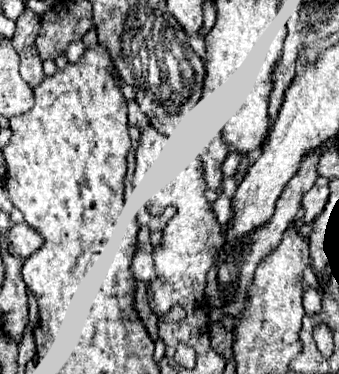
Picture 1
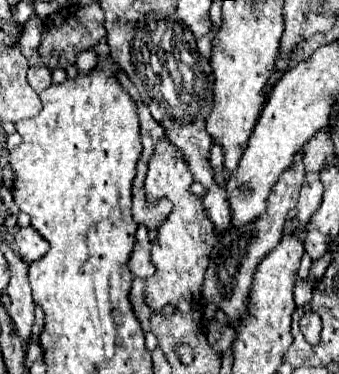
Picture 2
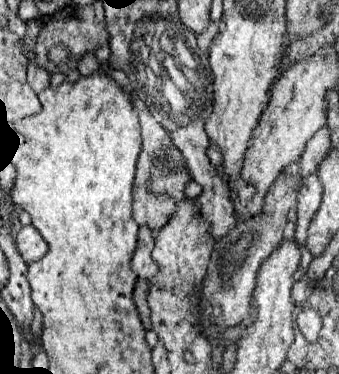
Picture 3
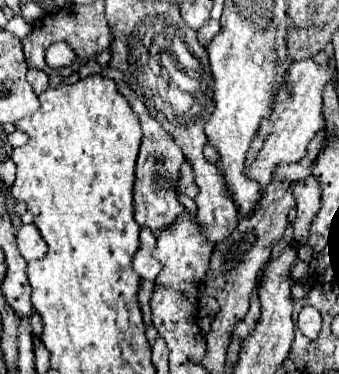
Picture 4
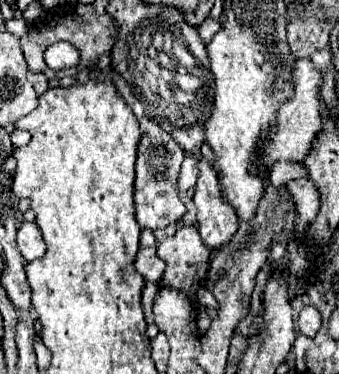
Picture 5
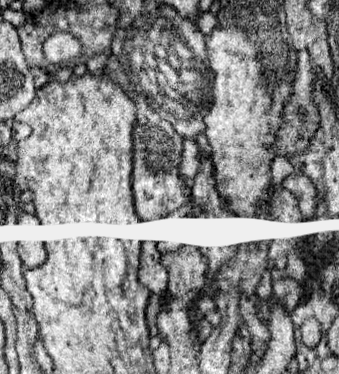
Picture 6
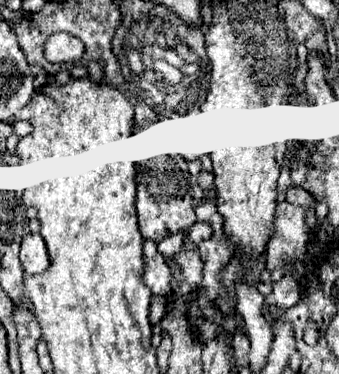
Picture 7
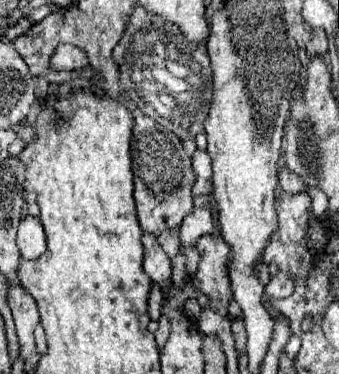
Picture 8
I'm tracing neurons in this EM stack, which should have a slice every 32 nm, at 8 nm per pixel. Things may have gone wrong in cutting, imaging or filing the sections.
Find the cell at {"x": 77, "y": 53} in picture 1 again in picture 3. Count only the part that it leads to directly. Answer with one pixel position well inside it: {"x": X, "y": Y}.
{"x": 88, "y": 66}

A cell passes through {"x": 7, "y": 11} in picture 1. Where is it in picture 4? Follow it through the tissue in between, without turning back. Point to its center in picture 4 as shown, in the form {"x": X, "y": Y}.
{"x": 32, "y": 12}

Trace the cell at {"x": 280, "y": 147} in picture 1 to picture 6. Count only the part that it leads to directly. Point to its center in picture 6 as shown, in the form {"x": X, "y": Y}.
{"x": 302, "y": 119}

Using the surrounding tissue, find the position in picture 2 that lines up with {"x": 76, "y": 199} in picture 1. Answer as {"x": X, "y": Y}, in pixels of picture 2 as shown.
{"x": 83, "y": 203}

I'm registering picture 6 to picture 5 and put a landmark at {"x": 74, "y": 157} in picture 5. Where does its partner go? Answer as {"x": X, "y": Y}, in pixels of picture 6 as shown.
{"x": 73, "y": 147}

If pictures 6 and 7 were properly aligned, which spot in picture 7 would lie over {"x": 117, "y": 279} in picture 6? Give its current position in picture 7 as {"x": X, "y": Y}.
{"x": 119, "y": 283}

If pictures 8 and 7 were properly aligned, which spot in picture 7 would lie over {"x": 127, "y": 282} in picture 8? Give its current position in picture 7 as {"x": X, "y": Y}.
{"x": 130, "y": 296}

